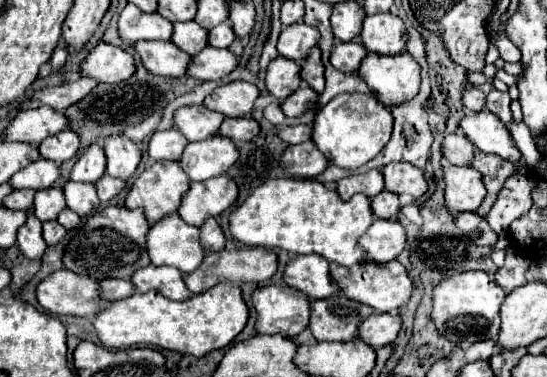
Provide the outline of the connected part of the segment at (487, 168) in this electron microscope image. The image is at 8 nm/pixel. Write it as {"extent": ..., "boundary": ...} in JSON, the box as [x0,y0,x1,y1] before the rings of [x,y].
{"extent":[471,152,526,216],"boundary":[[[475,152],[471,166],[482,174],[484,186],[486,186],[486,198],[480,204],[480,208],[476,210],[480,216],[486,216],[492,208],[492,204],[496,202],[504,182],[516,174],[520,168],[526,168],[526,162],[506,162],[498,156],[484,156],[483,152]]]}

